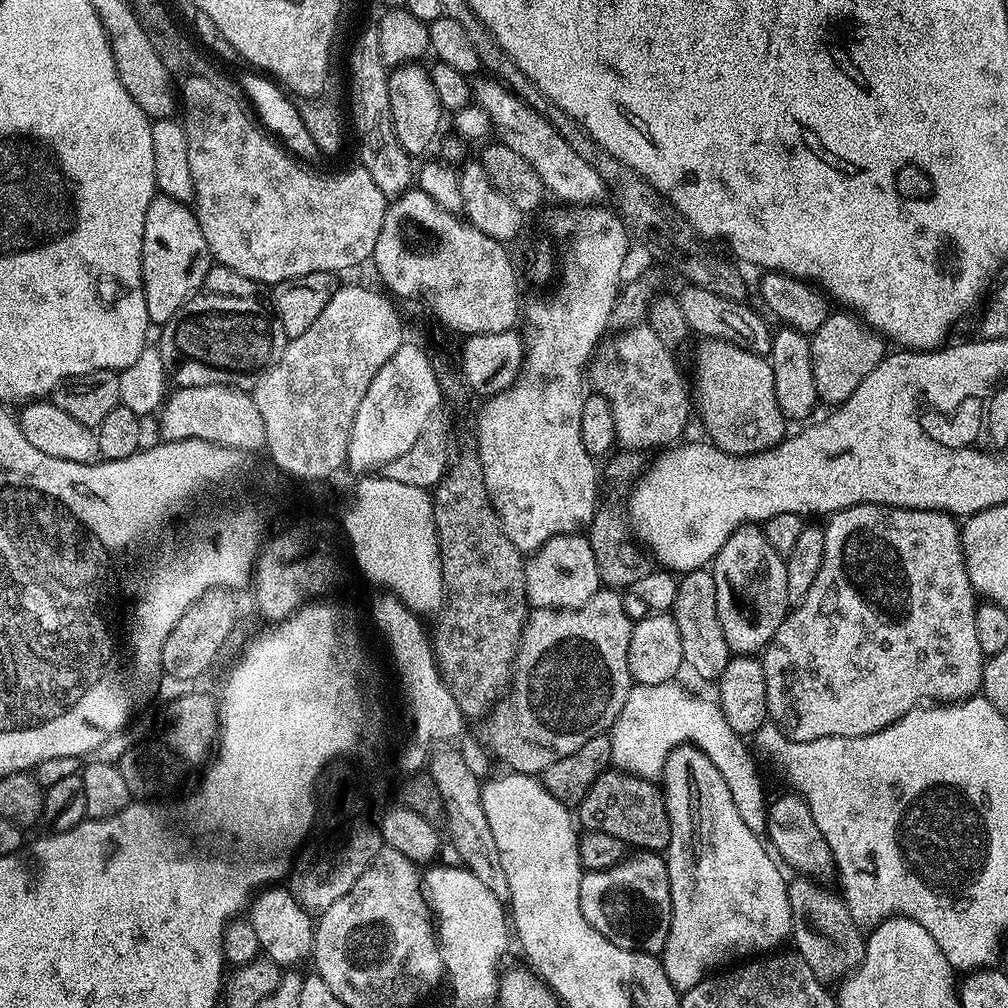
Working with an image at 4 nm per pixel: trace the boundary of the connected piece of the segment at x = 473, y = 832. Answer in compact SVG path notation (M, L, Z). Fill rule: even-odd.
M448 760L444 769L435 773L434 779L440 788L440 797L444 799L446 825L452 834L452 844L460 855L459 863L471 870L474 878L479 878L498 899L510 901L510 882L502 866L502 854L498 854L494 830L490 828L490 818L486 818L486 810L482 806L481 777L465 761L463 764L460 760Z

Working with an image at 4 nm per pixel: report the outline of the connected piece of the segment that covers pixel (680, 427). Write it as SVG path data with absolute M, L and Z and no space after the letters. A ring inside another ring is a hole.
M640 322L635 326L625 327L624 332L620 332L612 341L607 344L607 342L601 343L599 345L598 351L593 355L590 361L590 384L592 384L597 393L606 398L608 405L610 405L612 413L614 414L614 424L616 426L616 444L619 445L621 449L629 450L632 452L645 453L646 448L656 448L655 450L663 449L665 446L672 446L681 439L680 436L688 428L688 408L690 412L690 388L684 385L684 380L680 377L680 368L676 365L676 360L674 357L673 349L666 346L666 342L662 342L662 338L658 338L658 334L654 334L654 330L648 327L647 323Z

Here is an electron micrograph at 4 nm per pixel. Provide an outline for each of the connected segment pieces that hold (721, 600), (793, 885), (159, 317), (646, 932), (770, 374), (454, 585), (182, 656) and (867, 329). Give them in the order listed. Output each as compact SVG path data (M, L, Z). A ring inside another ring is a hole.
M759 523L741 524L726 538L726 546L718 550L715 560L710 565L714 578L714 590L718 590L718 622L722 622L722 634L726 634L726 642L736 654L756 654L772 641L778 626L782 626L785 616L790 611L786 594L785 557L766 542L766 534Z
M796 878L788 885L790 894L790 910L792 911L792 934L791 943L796 943L795 951L814 970L814 974L821 982L839 981L848 975L852 969L858 967L864 960L864 946L866 943L865 933L855 924L854 919L850 916L850 910L844 901L843 895L831 892L827 888L827 883L821 882L816 878Z
M157 194L146 210L142 254L149 321L153 325L167 325L175 321L180 307L200 289L206 274L214 266L214 253L208 246L208 239L195 211L185 201Z
M640 850L635 854L610 870L585 871L580 883L582 914L586 922L590 922L598 934L614 942L614 946L660 954L670 934L672 921L668 862L663 855L652 850Z
M731 340L699 341L696 348L696 388L694 384L694 408L700 411L700 420L708 431L707 439L716 447L735 456L749 456L755 452L767 452L779 444L786 435L786 421L778 410L778 398L774 398L774 370L761 353L751 352Z
M472 454L459 460L460 457L449 467L447 475L434 492L436 533L440 536L440 556L447 592L446 611L439 617L440 633L434 636L434 648L438 653L444 683L452 691L452 697L458 702L461 712L465 717L472 718L480 715L483 717L509 687L512 668L514 672L513 665L518 660L524 626L530 615L530 605L524 573L525 553L514 546L514 542L510 542L502 526L490 498L490 490L486 490L479 455Z
M225 586L211 588L178 618L178 626L170 630L166 638L166 646L162 650L164 659L162 668L165 673L180 676L194 676L199 672L207 672L212 668L216 655L224 648L224 643L232 636L236 623L240 620L240 600L233 589Z
M848 310L829 311L826 322L822 322L821 328L811 333L812 341L812 361L814 362L814 386L816 387L816 395L821 401L824 400L828 406L839 406L844 403L846 398L850 398L850 394L854 394L854 390L858 390L862 378L866 378L866 374L870 374L870 370L874 370L874 366L878 366L878 362L882 362L886 355L885 337L881 336L876 329L865 324L859 316Z

